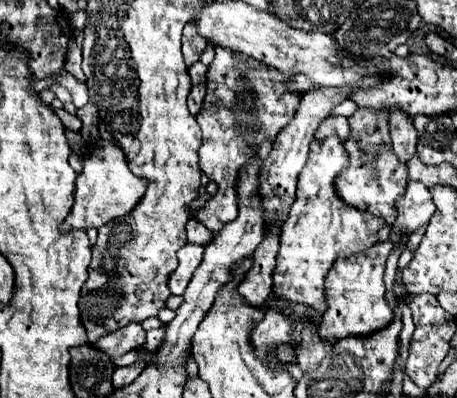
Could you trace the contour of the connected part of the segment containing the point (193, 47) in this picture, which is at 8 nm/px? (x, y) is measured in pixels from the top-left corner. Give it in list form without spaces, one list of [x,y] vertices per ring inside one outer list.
[[[188,23],[184,27],[184,35],[182,35],[182,53],[184,53],[186,67],[190,67],[192,63],[196,63],[200,59],[206,45],[208,45],[208,41],[204,41],[204,39],[200,39],[200,35],[196,35],[196,25]]]

